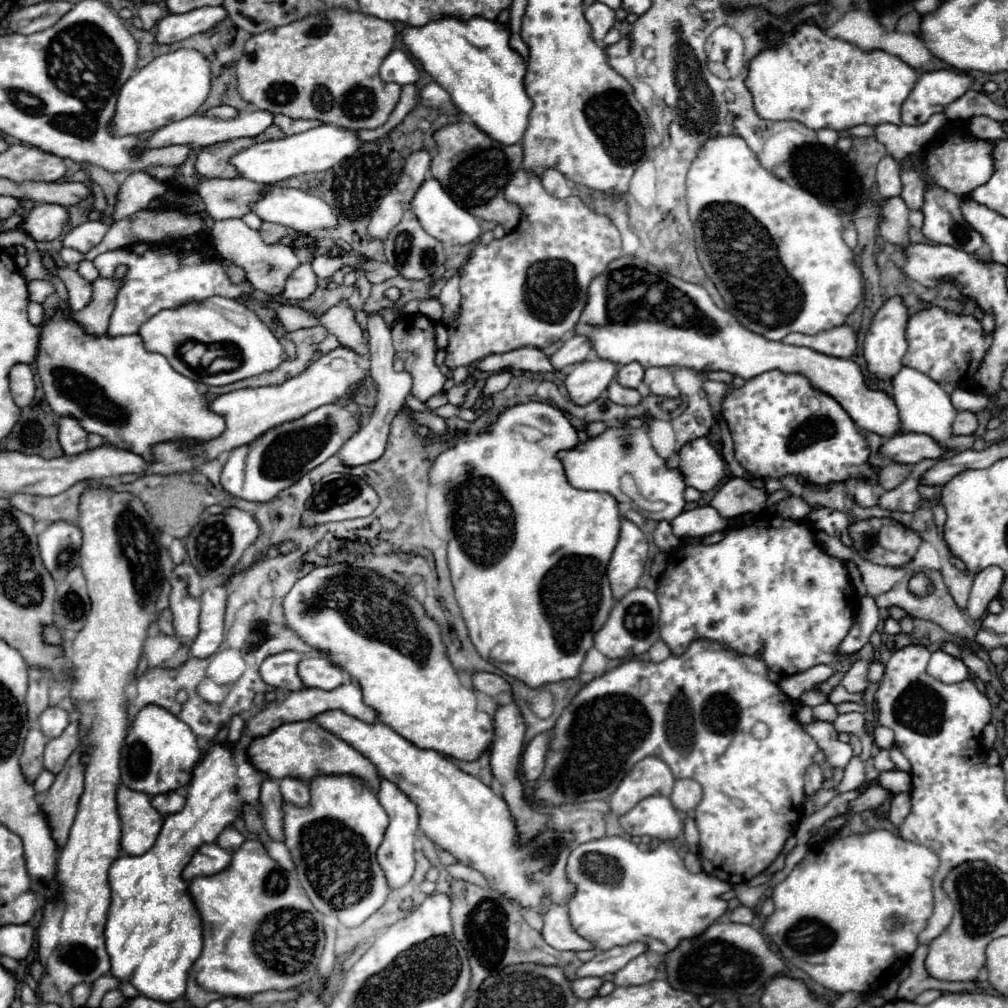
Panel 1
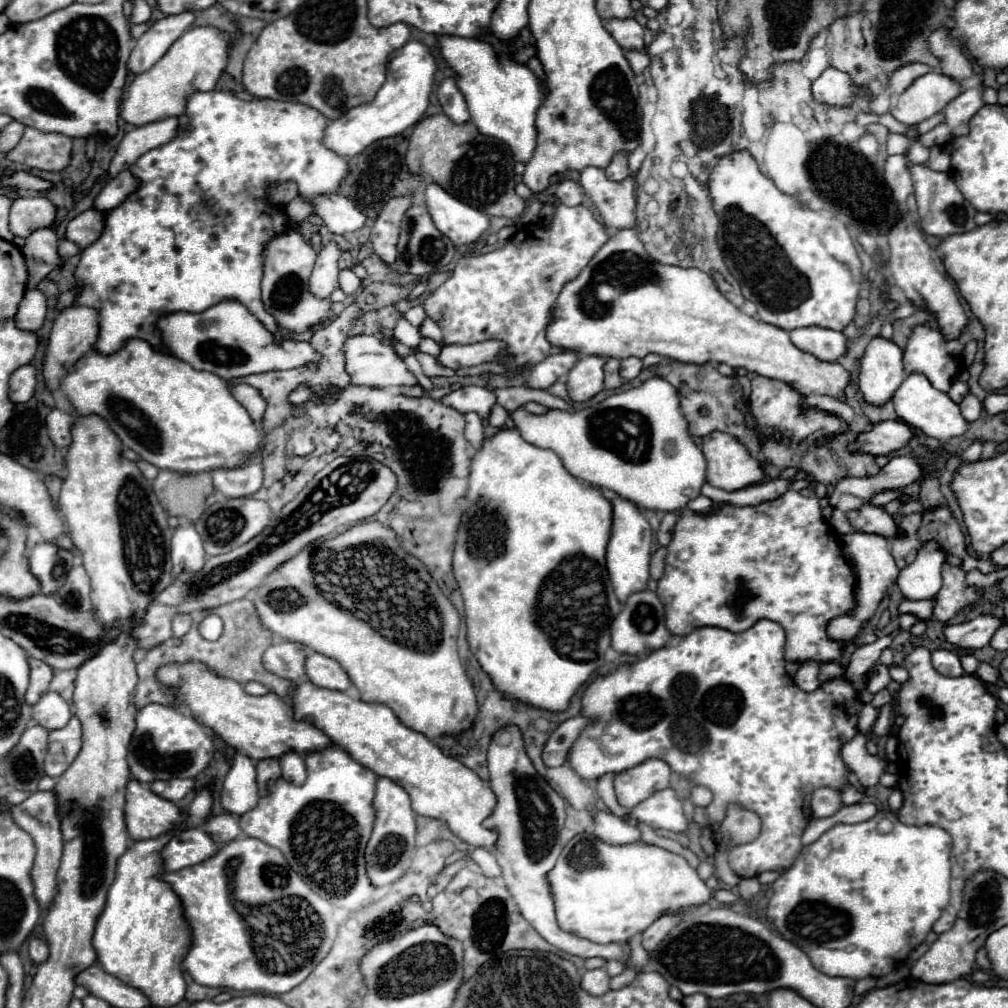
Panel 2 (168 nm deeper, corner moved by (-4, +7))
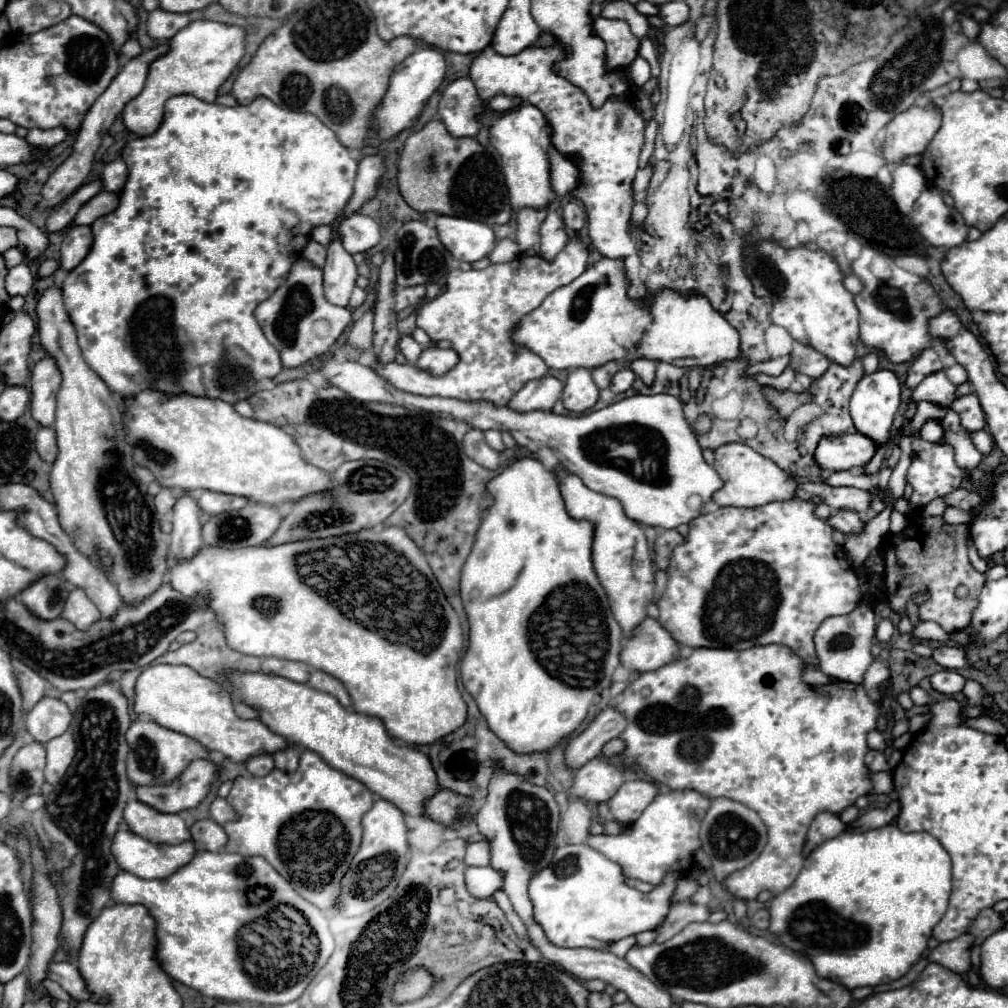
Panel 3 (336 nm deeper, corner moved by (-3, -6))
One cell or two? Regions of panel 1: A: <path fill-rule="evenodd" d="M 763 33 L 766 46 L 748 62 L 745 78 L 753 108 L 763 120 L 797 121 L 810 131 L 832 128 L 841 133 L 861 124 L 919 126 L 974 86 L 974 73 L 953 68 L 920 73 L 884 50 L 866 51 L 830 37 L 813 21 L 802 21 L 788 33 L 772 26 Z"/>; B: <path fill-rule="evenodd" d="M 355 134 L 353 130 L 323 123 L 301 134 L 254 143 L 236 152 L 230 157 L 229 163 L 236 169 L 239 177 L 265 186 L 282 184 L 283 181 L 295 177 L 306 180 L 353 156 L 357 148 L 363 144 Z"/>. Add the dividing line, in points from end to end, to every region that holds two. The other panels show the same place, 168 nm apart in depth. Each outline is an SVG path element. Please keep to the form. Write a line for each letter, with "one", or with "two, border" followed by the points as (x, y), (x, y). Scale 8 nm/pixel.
A: two, border (920, 73), (901, 104), (900, 118), (902, 123)
B: one

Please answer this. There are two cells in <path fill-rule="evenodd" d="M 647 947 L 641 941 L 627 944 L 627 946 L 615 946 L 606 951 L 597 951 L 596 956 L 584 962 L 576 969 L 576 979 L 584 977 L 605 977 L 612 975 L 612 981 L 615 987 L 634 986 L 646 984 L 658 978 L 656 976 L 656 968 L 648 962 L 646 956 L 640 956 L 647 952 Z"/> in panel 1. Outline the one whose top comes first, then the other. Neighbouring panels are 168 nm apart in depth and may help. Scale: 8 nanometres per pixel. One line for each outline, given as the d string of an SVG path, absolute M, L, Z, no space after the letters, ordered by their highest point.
M641 941L615 946L606 951L597 951L596 956L584 962L576 969L576 979L584 977L605 977L622 970L630 960L647 952L647 947Z
M636 956L626 964L622 970L613 974L612 981L615 987L634 986L646 984L658 978L656 968L648 962L646 956Z

